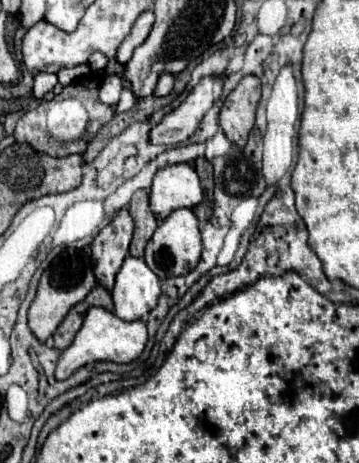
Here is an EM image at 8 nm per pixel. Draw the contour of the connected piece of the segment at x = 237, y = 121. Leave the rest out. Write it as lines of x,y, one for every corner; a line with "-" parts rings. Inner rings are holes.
244,76
234,92
224,100
220,110
220,128
226,138
244,148
248,142
248,134
254,126
256,106
260,100
260,78

